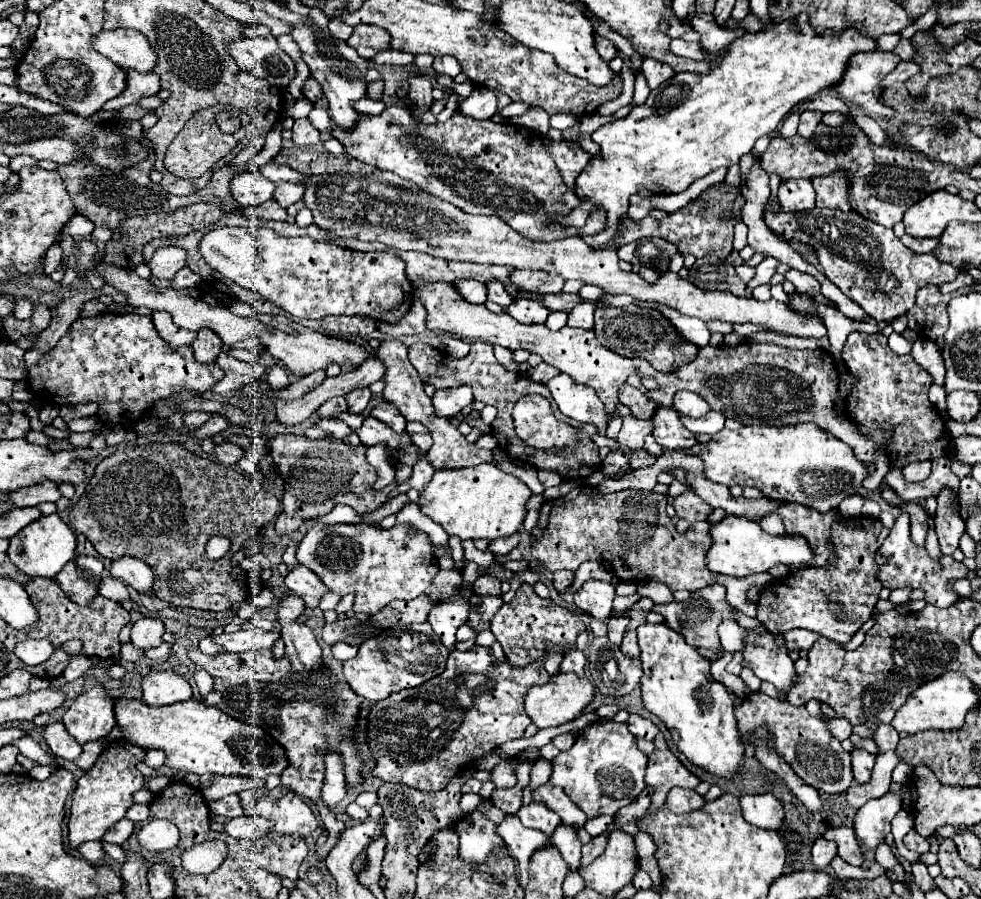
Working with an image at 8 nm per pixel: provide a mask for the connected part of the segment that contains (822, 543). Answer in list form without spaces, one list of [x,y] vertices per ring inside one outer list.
[[[781,502],[777,514],[781,516],[789,534],[801,534],[813,546],[813,550],[817,552],[817,556],[813,558],[813,566],[833,566],[837,562],[837,552],[833,548],[833,542],[829,540],[829,528],[833,526],[833,522],[843,518],[837,510],[827,514],[819,514],[813,510],[791,512],[791,504]]]

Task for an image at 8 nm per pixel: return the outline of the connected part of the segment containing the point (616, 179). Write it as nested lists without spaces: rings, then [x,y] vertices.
[[[799,14],[795,20],[785,20],[781,24],[769,24],[757,34],[743,34],[741,38],[735,38],[709,74],[675,74],[671,80],[665,80],[661,88],[651,90],[645,104],[631,108],[625,118],[605,124],[593,132],[591,140],[601,146],[601,156],[593,158],[585,172],[581,172],[577,178],[575,194],[583,198],[583,202],[573,208],[571,214],[553,218],[563,226],[578,228],[585,225],[593,206],[603,206],[607,210],[607,228],[593,236],[583,236],[583,240],[593,248],[605,246],[615,236],[619,218],[627,214],[629,196],[637,194],[641,184],[657,194],[677,194],[687,190],[697,178],[703,178],[717,168],[729,168],[737,164],[743,154],[751,152],[753,144],[761,136],[771,136],[777,130],[779,122],[793,106],[813,98],[815,94],[835,88],[841,82],[853,54],[871,50],[877,50],[877,40],[873,36],[865,36],[857,24],[841,32],[817,34],[805,14]]]

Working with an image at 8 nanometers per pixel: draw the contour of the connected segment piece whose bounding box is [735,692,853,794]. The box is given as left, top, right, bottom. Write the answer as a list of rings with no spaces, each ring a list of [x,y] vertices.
[[[751,692],[739,706],[735,706],[735,718],[739,736],[745,746],[753,744],[755,728],[767,726],[773,734],[771,746],[775,746],[775,752],[795,770],[795,774],[805,784],[827,794],[839,794],[849,788],[853,780],[851,754],[841,748],[841,742],[833,738],[825,724],[819,718],[813,718],[805,706],[793,706],[789,702],[769,698],[763,692]]]

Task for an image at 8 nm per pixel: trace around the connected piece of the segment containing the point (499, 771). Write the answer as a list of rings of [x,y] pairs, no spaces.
[[[503,758],[495,768],[491,780],[497,784],[497,788],[513,788],[515,786],[515,770],[513,770],[513,758]]]

